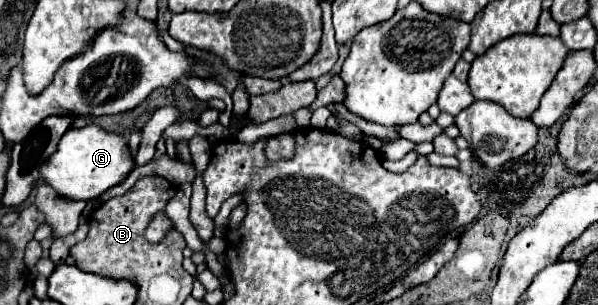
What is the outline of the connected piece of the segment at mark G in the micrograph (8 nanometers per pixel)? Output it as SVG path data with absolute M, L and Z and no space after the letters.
M87 125L83 129L67 129L61 137L57 151L47 157L47 161L39 167L39 179L51 185L61 197L75 199L75 201L91 201L99 197L109 187L121 183L129 171L135 167L127 141L117 135L103 131L97 125Z

